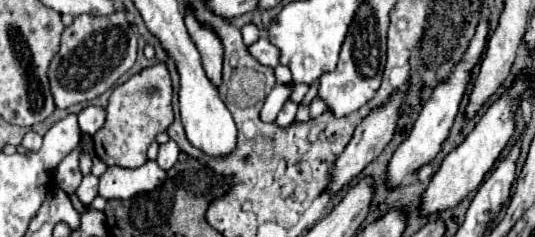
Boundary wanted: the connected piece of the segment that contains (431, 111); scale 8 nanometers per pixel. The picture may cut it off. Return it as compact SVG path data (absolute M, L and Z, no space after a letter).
M484 16L484 18L478 22L476 32L474 32L474 36L472 36L472 40L470 40L470 46L468 46L468 50L464 52L462 60L450 70L448 78L434 88L434 92L430 94L428 102L422 106L422 110L420 110L420 114L418 114L418 118L416 118L416 122L414 122L414 128L412 128L410 136L408 136L408 138L398 146L398 150L394 152L394 156L392 156L390 164L388 164L388 186L394 188L394 186L402 184L408 174L416 172L416 168L420 168L422 164L428 164L428 162L440 152L440 146L442 146L442 142L448 138L450 128L452 128L452 124L454 124L454 118L456 118L456 114L458 114L458 106L460 106L462 96L464 96L464 92L466 92L466 86L468 86L468 82L470 82L472 70L474 70L474 66L480 62L480 56L482 56L482 52L484 52L484 48L486 48L486 40L488 40L488 16Z

